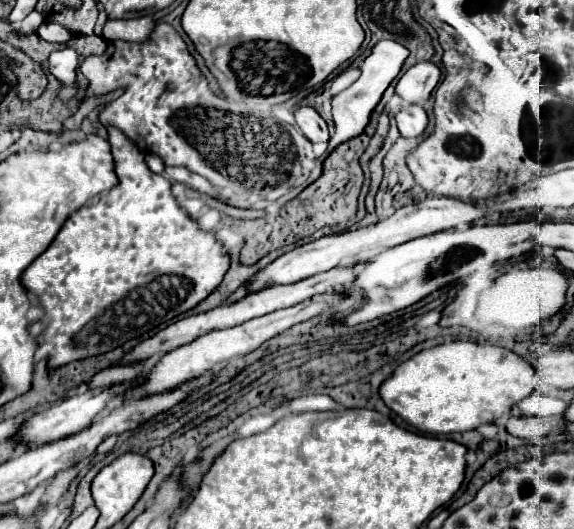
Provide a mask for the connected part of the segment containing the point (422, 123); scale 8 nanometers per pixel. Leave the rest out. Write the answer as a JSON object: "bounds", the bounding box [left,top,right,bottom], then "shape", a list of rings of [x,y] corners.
{"bounds":[396,105,428,139],"shape":[[[412,105],[408,109],[402,109],[396,115],[396,125],[398,125],[398,131],[402,137],[406,137],[406,139],[418,137],[428,127],[428,115],[420,105]]]}

